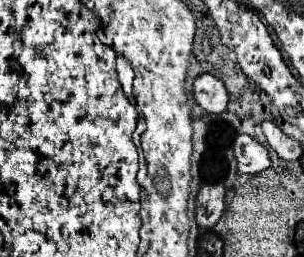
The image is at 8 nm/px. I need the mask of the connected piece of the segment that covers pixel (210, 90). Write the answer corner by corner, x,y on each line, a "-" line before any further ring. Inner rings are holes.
205,73
195,79
193,91
197,105
201,105
207,113
223,113
227,109
229,93
221,79

